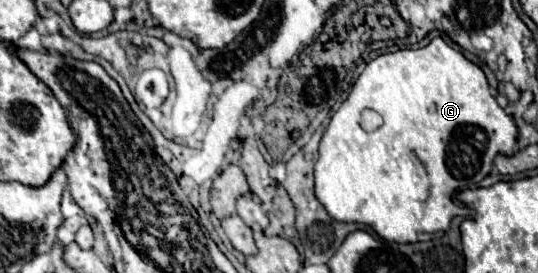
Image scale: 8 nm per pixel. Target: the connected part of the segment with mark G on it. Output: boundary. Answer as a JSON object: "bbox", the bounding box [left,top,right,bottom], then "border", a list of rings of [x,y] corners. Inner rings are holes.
{"bbox":[315,38,517,244],"border":[[[433,38],[429,46],[425,48],[415,48],[415,50],[397,50],[397,52],[389,52],[383,54],[375,60],[371,60],[367,64],[367,68],[361,72],[361,76],[357,78],[357,82],[353,84],[349,98],[341,104],[341,108],[333,114],[321,144],[319,144],[319,160],[315,164],[315,196],[317,200],[325,206],[325,210],[331,214],[331,218],[335,218],[337,222],[359,222],[359,224],[367,224],[371,226],[383,240],[387,242],[397,242],[397,244],[415,243],[424,240],[426,237],[435,238],[443,235],[451,220],[455,216],[467,216],[469,208],[461,208],[459,204],[455,204],[455,194],[469,188],[469,184],[483,180],[491,168],[493,168],[493,158],[497,154],[507,154],[511,156],[515,152],[517,146],[517,126],[513,122],[513,118],[497,104],[497,100],[491,96],[489,92],[489,84],[485,78],[485,72],[473,64],[471,60],[467,60],[459,50],[455,50],[453,46],[449,46],[443,38]],[[365,108],[373,108],[375,112],[379,112],[383,116],[383,126],[377,128],[375,132],[365,132],[361,128],[361,112]]]}

